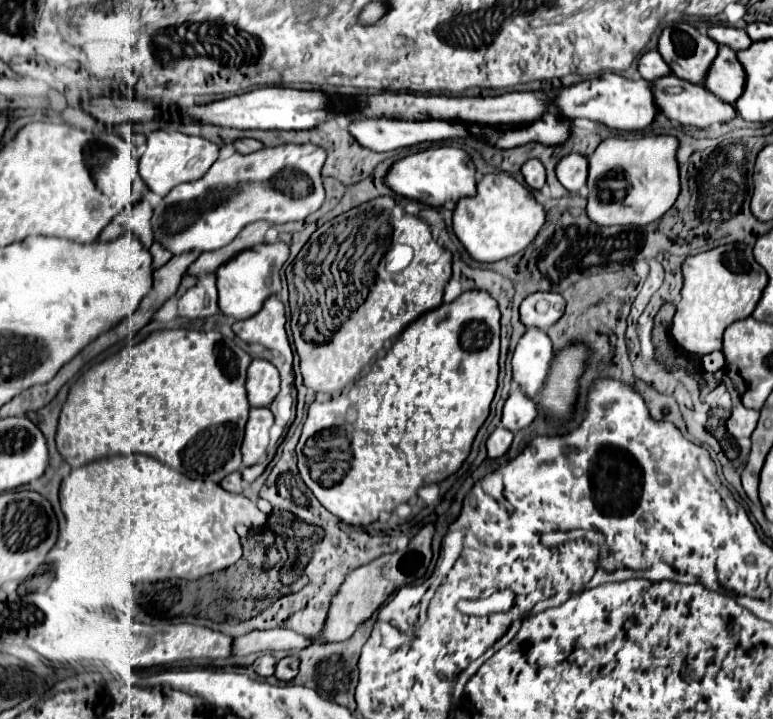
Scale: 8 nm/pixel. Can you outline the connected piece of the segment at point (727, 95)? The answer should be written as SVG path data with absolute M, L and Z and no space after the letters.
M720 47L720 53L710 67L704 87L722 101L736 103L738 95L742 95L744 83L746 83L746 73L742 63L738 63L736 53L730 47Z

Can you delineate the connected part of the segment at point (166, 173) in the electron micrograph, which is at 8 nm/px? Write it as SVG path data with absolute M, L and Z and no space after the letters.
M152 131L146 141L146 151L140 157L140 177L148 185L148 189L160 197L164 197L172 187L184 181L200 179L210 165L218 159L220 147L204 137L184 135L184 133L168 133L168 131Z

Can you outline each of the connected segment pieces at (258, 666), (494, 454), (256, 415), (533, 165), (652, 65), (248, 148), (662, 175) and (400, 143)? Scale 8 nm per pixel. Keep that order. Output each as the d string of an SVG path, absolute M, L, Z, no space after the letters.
M270 653L260 655L260 657L254 661L254 665L252 665L252 669L254 669L260 677L270 677L270 675L274 675L274 667L276 667L276 659L274 659Z
M498 427L498 429L488 437L488 441L486 441L488 457L490 457L490 459L498 459L498 457L506 455L508 449L510 449L510 445L512 445L512 439L514 439L514 437L512 437L512 433L510 433L508 429Z
M250 409L250 419L246 423L246 435L242 441L242 455L244 467L256 465L268 449L268 433L274 425L274 415L270 409Z
M538 159L526 161L522 167L522 175L524 175L526 185L532 189L540 189L546 183L546 173L544 173L544 167Z
M658 51L644 53L638 61L638 71L646 81L654 81L664 75L670 75L670 67L666 67L666 61L658 55Z
M238 139L238 141L234 141L234 149L238 153L254 153L254 151L260 151L262 147L266 147L266 145L262 145L256 139Z
M652 135L652 137L640 137L640 139L620 139L620 137L610 137L610 139L604 139L592 157L588 157L588 181L586 181L586 157L578 155L578 153L572 153L568 157L562 157L558 161L558 167L556 167L556 175L558 175L558 181L566 187L566 189L574 189L576 183L586 183L590 193L588 193L588 205L586 205L586 211L590 215L590 219L594 219L594 223L598 225L646 225L646 223L652 223L656 219L660 219L676 201L678 197L678 191L680 191L680 179L678 179L678 163L676 163L676 149L678 149L678 139L672 137L672 135Z
M358 117L348 125L350 135L372 151L394 151L400 147L410 147L422 141L442 141L450 137L468 137L462 125L452 125L446 121L406 121L406 119L366 119Z

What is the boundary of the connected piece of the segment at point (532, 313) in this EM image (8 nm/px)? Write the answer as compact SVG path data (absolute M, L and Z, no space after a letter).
M538 291L528 295L520 305L520 321L526 327L538 327L546 331L546 327L554 325L564 313L564 297L552 291Z

